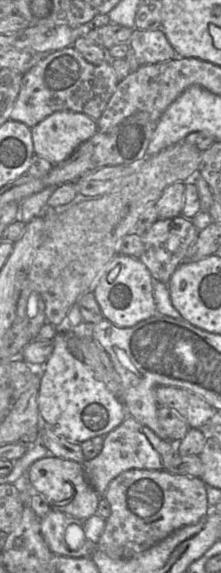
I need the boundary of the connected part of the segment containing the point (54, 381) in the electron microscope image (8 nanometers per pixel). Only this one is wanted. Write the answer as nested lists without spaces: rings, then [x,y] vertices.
[[[58,329],[53,339],[53,352],[42,366],[37,404],[40,419],[47,428],[69,442],[80,444],[96,436],[105,436],[128,414],[122,401],[94,377],[84,361],[70,353],[67,336],[66,330]]]

